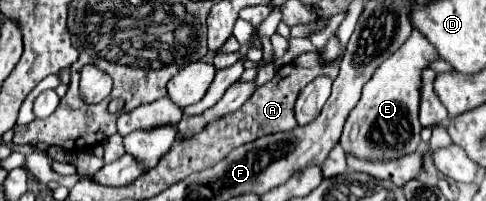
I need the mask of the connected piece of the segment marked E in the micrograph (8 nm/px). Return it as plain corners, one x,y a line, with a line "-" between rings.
412,28
410,38
366,82
360,102
350,112
342,132
342,148
346,154
358,154
360,158
400,158
400,154
416,152
422,142
422,126
418,122
422,70
434,60
438,60
436,48
418,28

